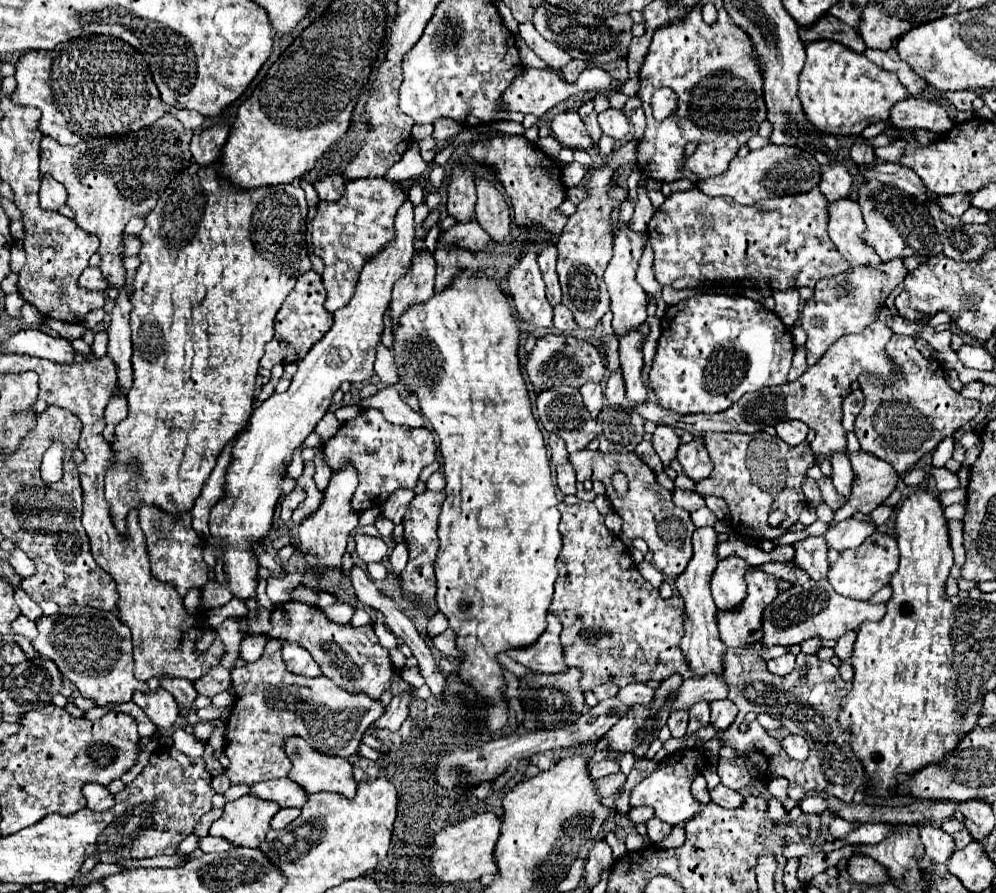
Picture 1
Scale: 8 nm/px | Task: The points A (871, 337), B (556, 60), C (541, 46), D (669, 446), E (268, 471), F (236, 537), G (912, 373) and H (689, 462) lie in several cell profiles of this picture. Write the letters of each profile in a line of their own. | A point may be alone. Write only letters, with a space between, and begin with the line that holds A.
A
B C
D
E F
G
H

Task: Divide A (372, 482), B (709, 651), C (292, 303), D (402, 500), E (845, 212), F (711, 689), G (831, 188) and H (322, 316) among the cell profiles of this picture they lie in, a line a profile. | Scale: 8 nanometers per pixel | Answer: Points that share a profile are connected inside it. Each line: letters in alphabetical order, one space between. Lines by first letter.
A
B
C H
D
E
F
G

